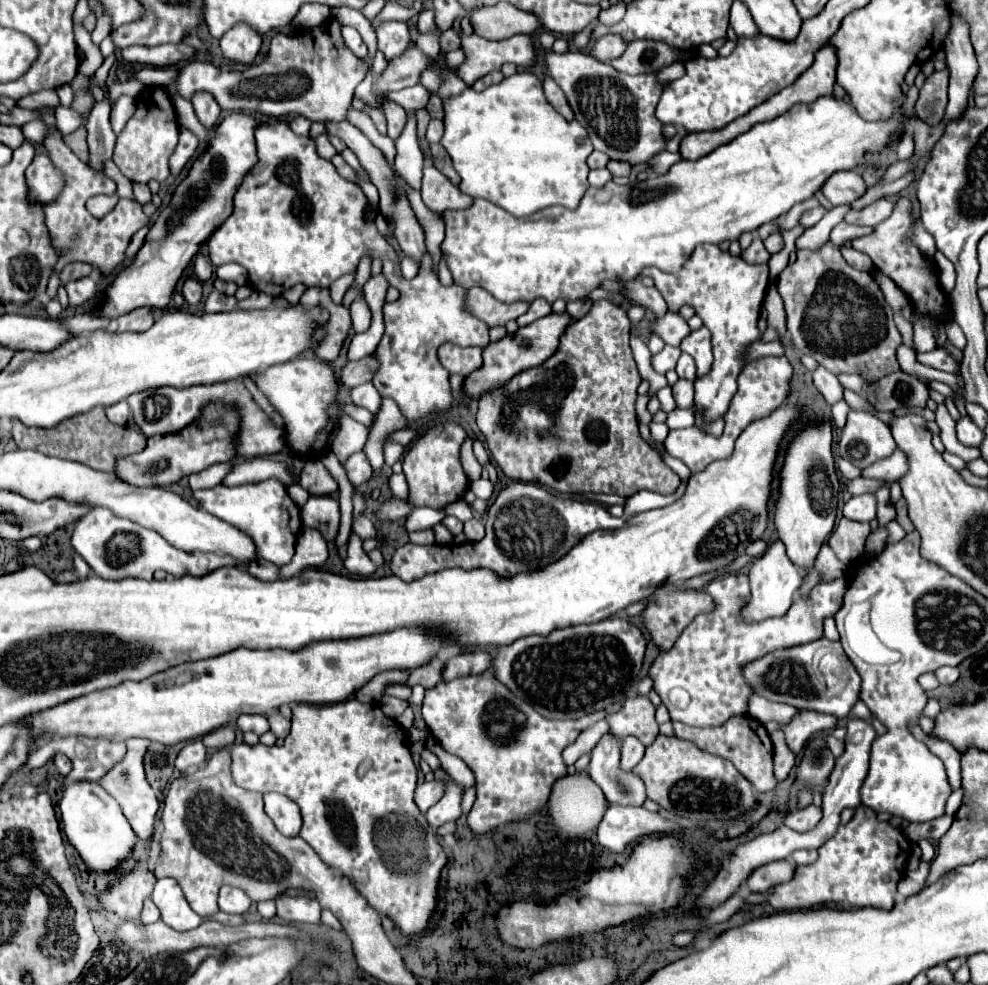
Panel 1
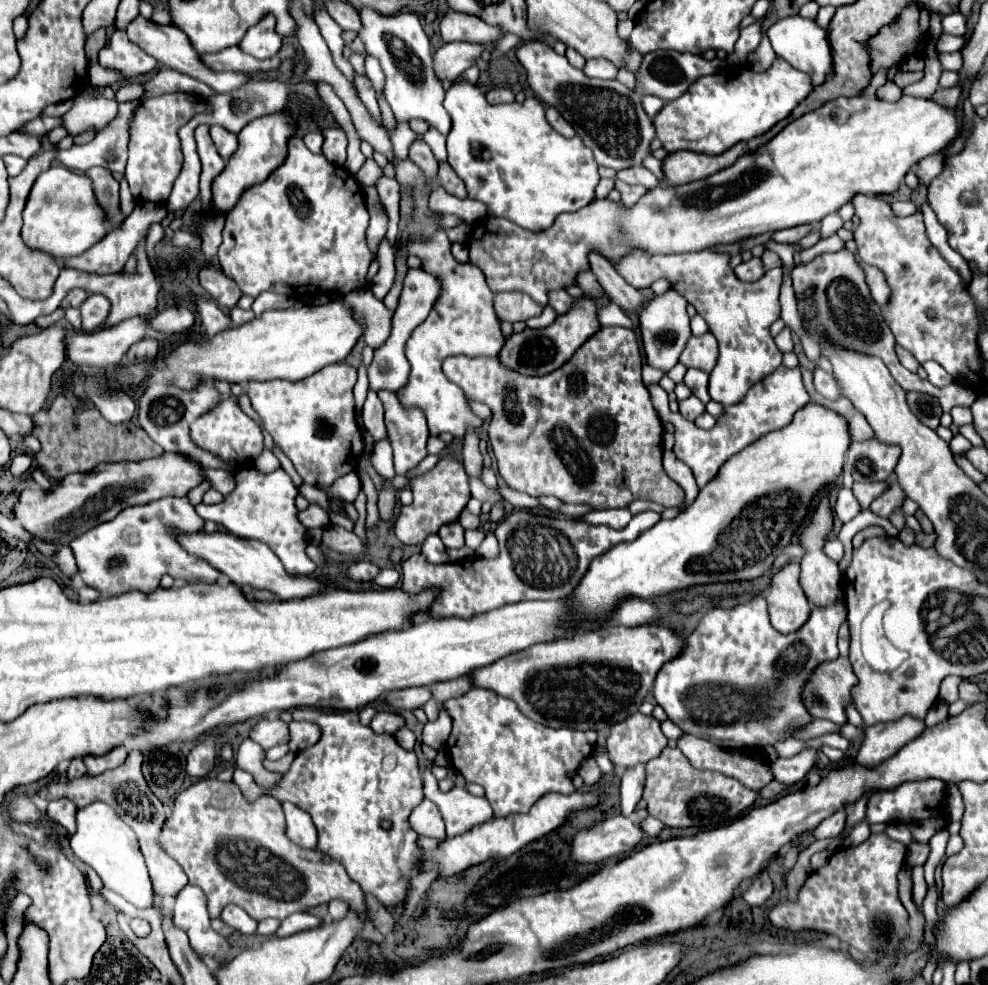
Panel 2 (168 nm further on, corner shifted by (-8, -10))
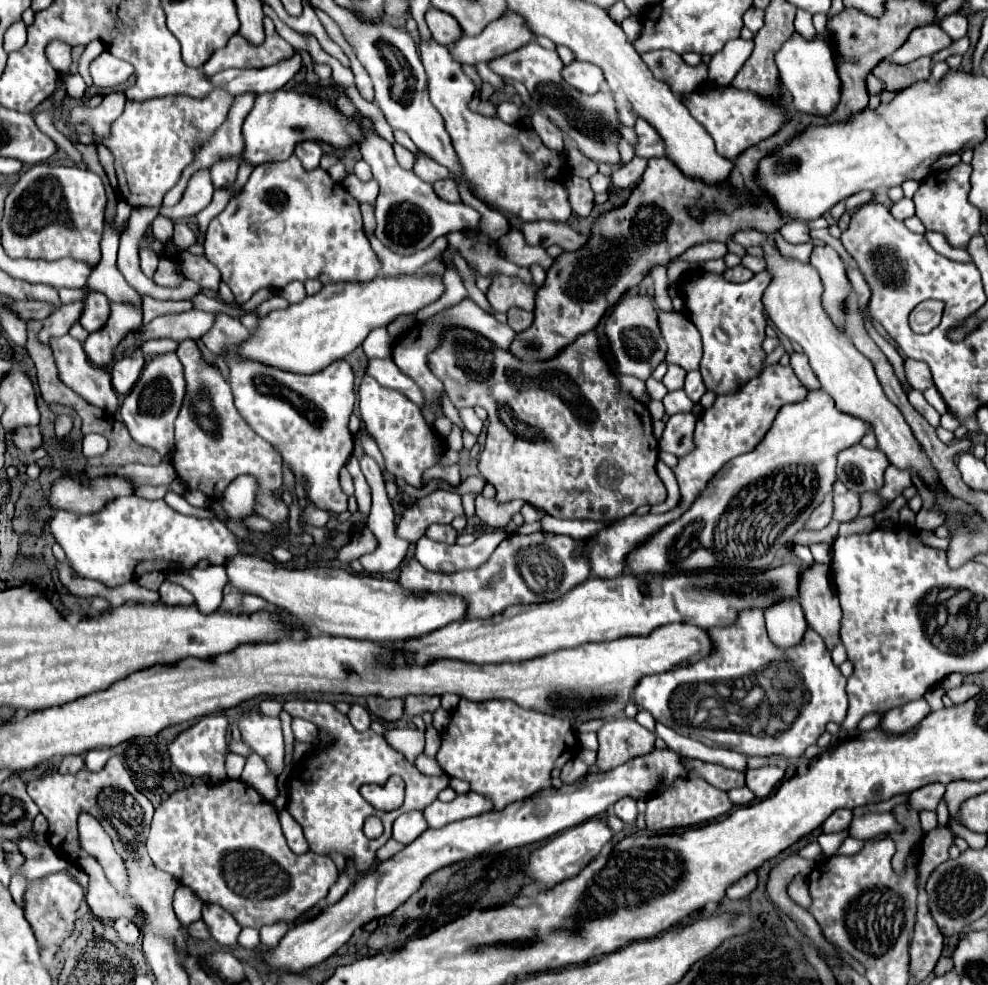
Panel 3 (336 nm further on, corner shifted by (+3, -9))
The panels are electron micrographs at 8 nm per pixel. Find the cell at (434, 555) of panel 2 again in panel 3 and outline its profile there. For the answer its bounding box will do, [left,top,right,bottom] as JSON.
[415,523,537,573]

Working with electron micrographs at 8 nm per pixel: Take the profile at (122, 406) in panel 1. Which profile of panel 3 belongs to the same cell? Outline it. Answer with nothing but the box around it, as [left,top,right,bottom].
[49,335,119,413]

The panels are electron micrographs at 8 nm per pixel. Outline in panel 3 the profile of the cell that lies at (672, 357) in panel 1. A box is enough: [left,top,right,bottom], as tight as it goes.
[663,363,685,391]

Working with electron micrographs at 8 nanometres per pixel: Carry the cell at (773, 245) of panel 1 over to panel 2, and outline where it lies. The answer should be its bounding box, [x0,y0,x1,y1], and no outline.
[762,250,782,270]

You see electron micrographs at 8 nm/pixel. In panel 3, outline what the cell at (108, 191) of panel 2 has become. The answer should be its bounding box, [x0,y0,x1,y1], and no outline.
[87,200,141,309]

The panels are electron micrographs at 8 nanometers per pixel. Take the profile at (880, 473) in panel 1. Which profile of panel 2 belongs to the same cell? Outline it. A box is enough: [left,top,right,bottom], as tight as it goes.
[854,482,888,508]

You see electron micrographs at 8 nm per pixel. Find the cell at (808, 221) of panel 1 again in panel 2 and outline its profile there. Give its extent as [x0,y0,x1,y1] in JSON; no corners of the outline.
[774,224,814,244]

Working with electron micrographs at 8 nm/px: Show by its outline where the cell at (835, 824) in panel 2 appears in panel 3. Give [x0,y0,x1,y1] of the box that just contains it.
[821,809,853,833]

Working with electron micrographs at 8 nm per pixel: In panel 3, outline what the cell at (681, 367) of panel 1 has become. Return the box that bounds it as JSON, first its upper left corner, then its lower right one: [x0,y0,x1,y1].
[685,371,707,403]

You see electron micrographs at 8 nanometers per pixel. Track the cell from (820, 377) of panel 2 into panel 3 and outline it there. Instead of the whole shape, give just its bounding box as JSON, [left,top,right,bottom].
[791,353,819,389]

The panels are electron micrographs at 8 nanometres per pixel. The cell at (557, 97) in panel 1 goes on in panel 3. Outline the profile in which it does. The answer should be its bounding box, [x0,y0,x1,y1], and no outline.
[533,113,563,151]

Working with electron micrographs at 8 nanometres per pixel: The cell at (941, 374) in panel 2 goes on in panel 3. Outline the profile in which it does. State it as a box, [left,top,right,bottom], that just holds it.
[903,359,933,391]

